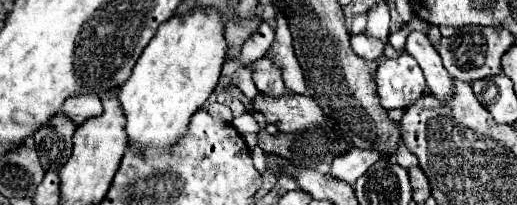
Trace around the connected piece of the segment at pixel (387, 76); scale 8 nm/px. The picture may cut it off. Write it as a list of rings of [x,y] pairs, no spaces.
[[[402,53],[396,59],[380,55],[376,63],[378,69],[374,71],[374,83],[384,109],[406,109],[426,91],[423,71],[408,53]]]

